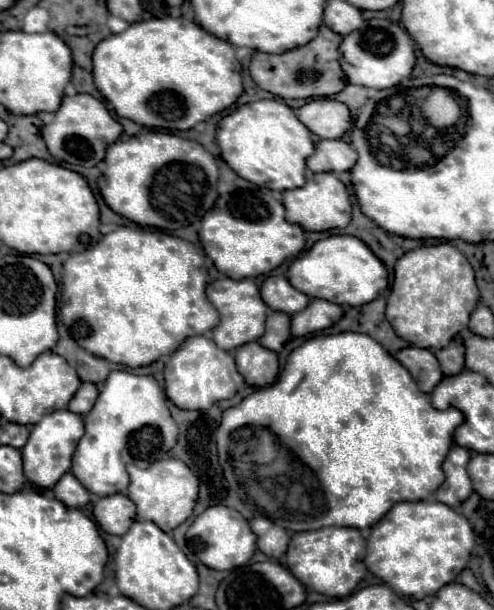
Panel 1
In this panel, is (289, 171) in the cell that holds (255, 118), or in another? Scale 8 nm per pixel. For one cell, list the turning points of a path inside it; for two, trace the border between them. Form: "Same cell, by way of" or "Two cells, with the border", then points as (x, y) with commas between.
Same cell, by way of (287, 163)

